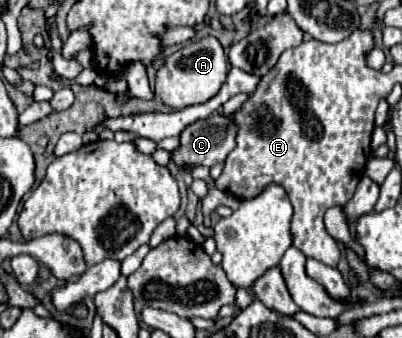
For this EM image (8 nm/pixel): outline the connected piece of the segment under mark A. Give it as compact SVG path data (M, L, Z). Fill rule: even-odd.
M214 36L202 38L202 40L194 42L192 46L186 46L182 50L174 52L166 60L166 64L160 66L158 76L156 76L156 90L154 90L156 100L160 100L162 104L166 104L174 110L202 104L218 94L218 88L226 80L228 68L230 68L228 56L226 56L224 48L220 46L220 42Z

